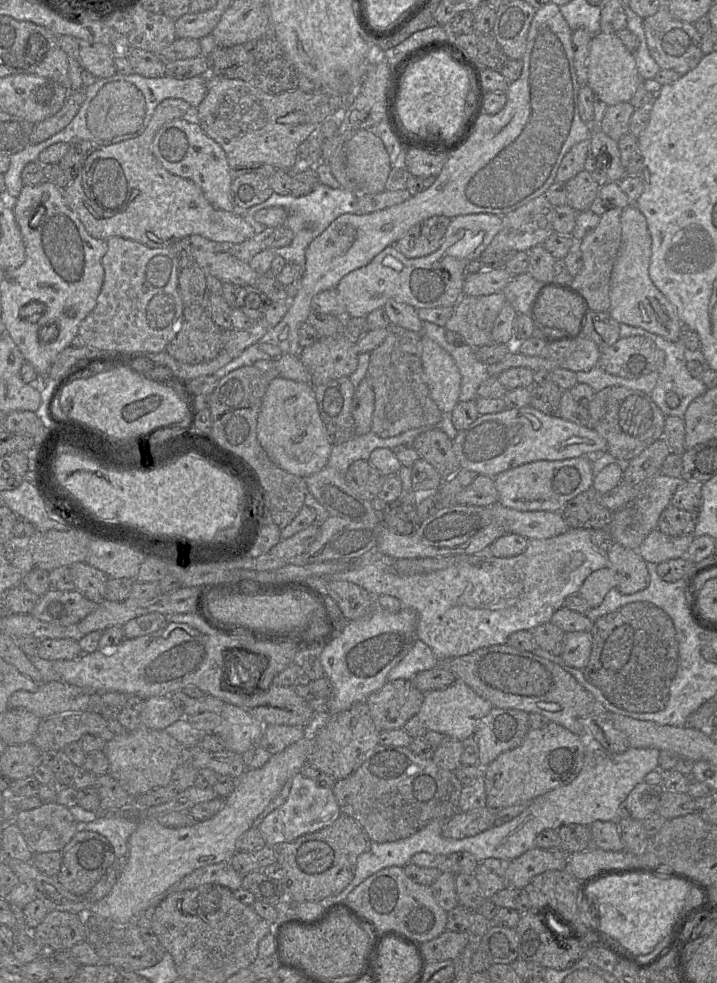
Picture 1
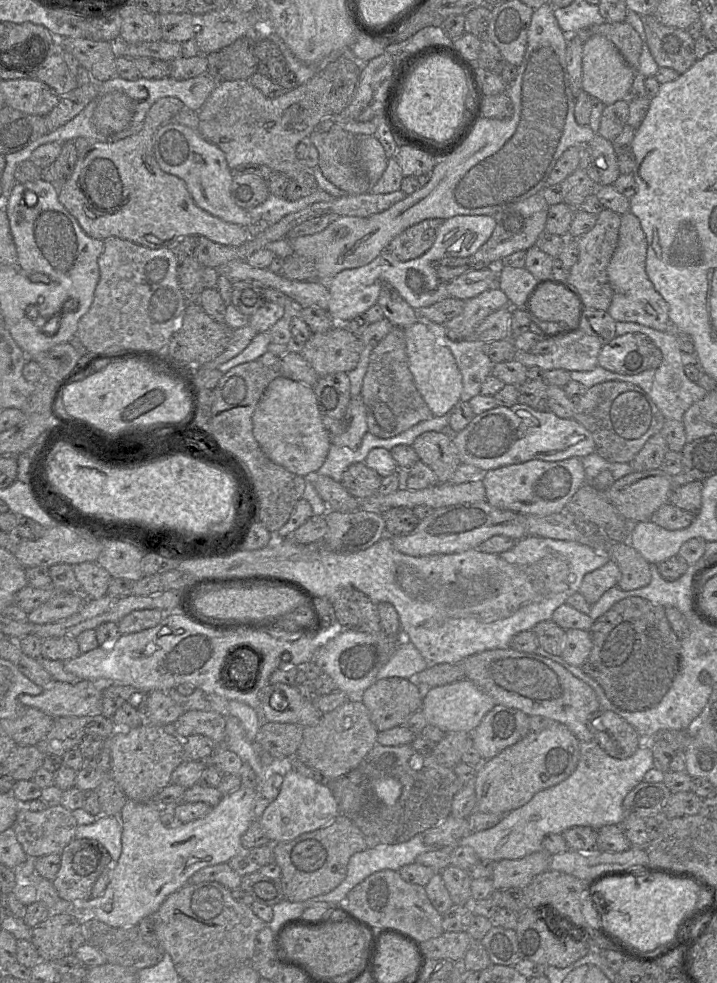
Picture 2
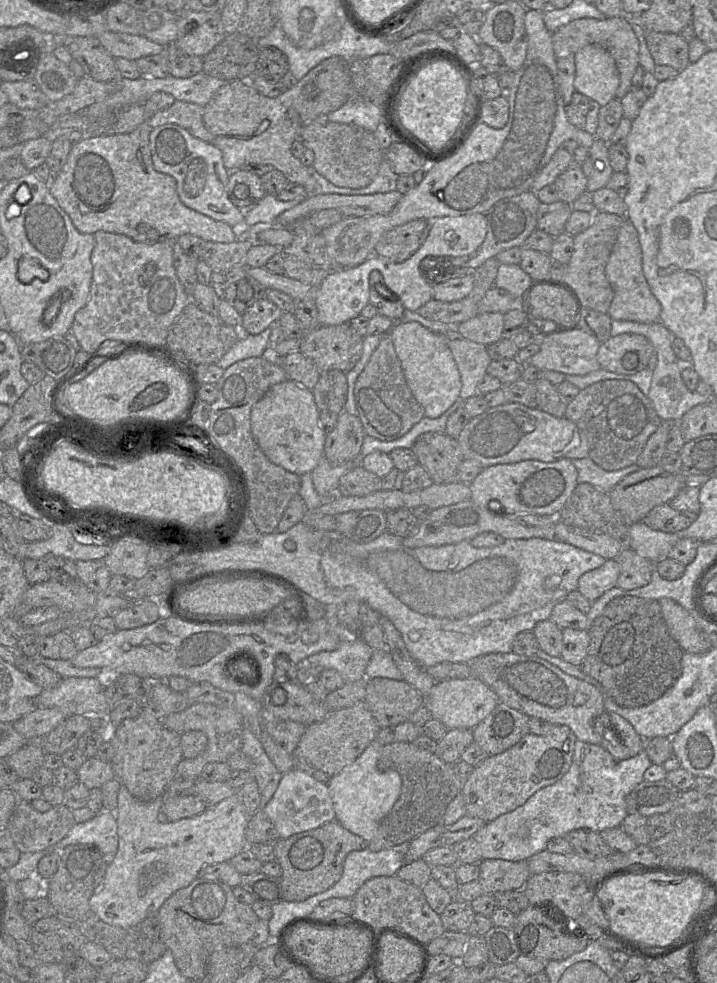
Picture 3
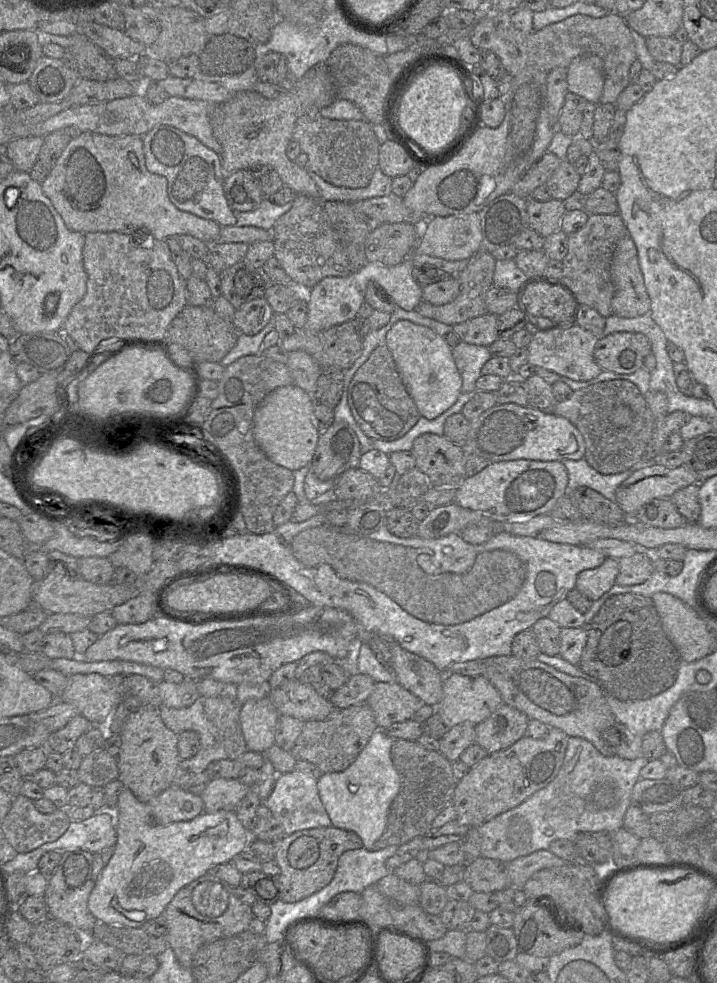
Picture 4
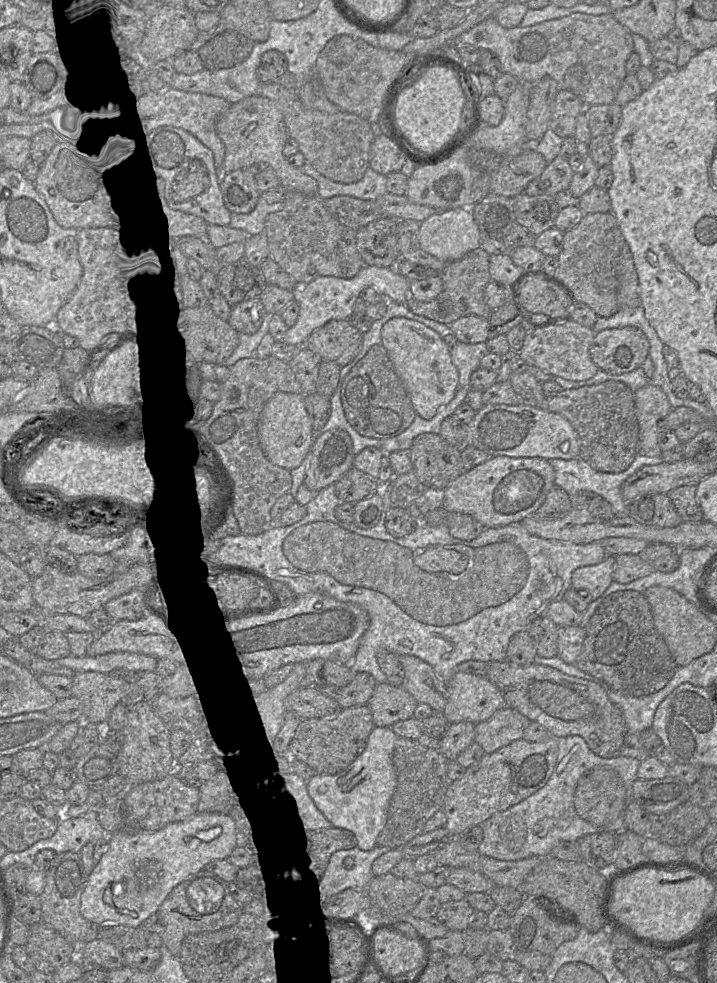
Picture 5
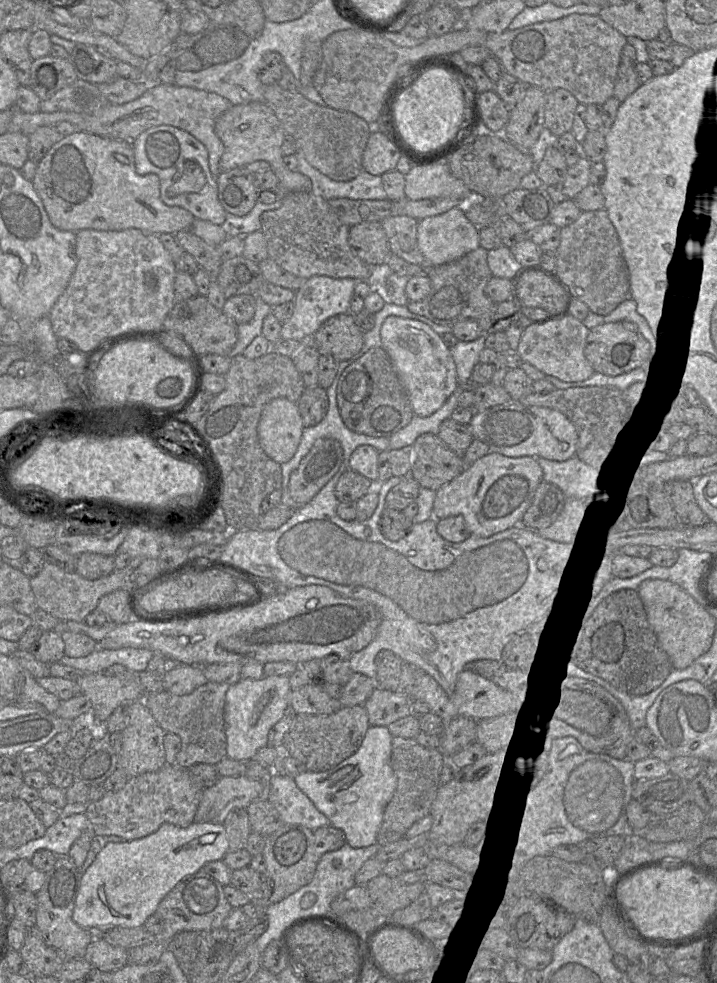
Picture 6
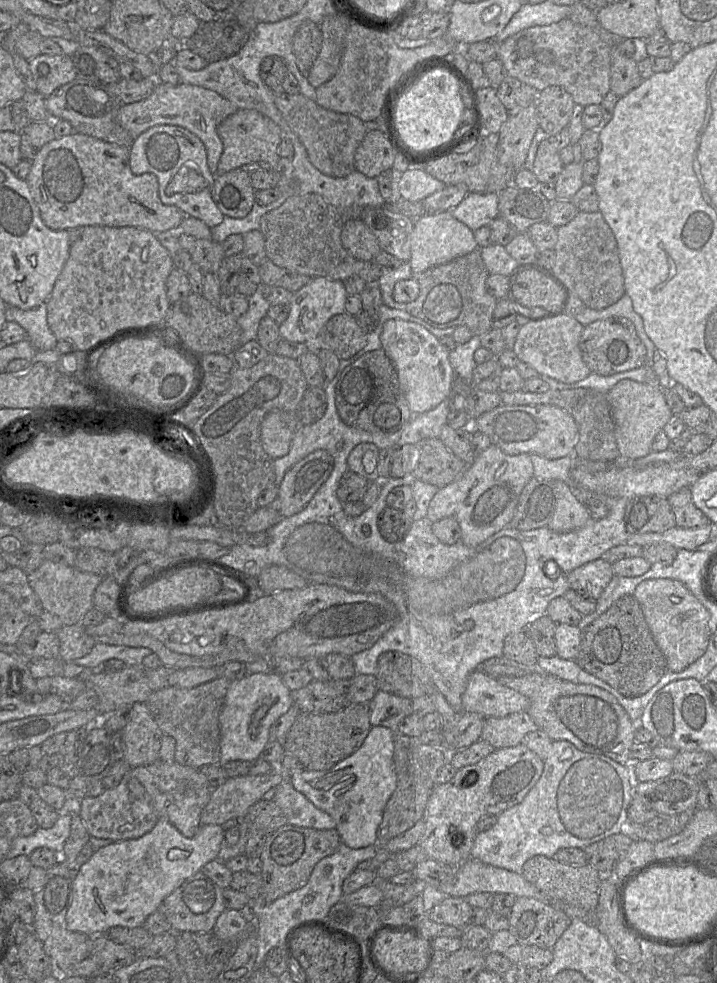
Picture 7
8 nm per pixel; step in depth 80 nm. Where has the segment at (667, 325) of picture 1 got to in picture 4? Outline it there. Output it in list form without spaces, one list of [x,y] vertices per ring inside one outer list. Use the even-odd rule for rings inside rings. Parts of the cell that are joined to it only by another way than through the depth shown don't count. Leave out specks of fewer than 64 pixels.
[[[628,233],[616,246],[610,274],[614,285],[612,315],[633,318],[648,313],[650,298],[639,266],[636,245]]]

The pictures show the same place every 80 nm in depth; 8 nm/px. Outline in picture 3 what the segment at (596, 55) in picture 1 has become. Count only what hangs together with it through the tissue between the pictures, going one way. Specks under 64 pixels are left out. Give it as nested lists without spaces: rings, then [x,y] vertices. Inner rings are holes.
[[[589,44],[575,53],[575,90],[601,106],[615,99],[620,83],[612,54],[599,44]]]

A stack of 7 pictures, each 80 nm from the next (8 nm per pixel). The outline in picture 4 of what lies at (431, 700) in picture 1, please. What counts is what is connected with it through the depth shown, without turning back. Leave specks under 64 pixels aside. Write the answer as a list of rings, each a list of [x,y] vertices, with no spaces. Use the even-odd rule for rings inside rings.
[[[447,673],[444,675],[443,699],[436,711],[449,727],[463,722],[476,725],[502,704],[500,692],[486,676]]]

